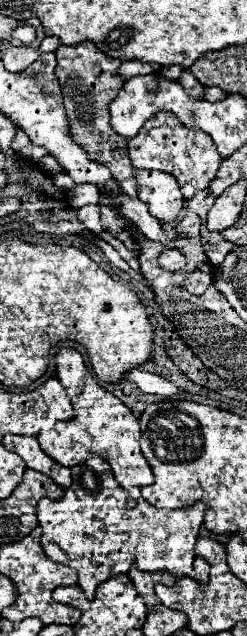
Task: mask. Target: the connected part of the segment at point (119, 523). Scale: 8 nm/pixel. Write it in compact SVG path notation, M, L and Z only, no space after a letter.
M84 463L84 465L72 467L72 481L74 481L72 487L66 489L66 493L64 493L62 499L58 499L58 501L42 499L42 501L38 503L38 507L36 507L36 517L38 517L38 523L40 523L40 527L42 527L42 549L44 549L44 553L46 553L52 561L62 563L62 565L68 565L68 567L72 567L72 569L78 571L78 585L82 587L84 595L86 595L90 601L92 601L92 597L96 595L96 587L98 587L100 583L108 581L112 575L128 573L130 567L134 567L134 565L136 565L136 567L142 567L142 571L150 571L150 573L152 573L152 571L168 571L168 573L172 573L174 577L192 577L192 579L196 579L196 581L200 581L200 583L208 583L210 565L208 565L208 561L204 561L202 557L198 557L198 555L194 553L194 543L196 543L196 539L198 539L200 525L202 525L202 521L204 521L204 511L206 511L206 505L204 505L204 503L194 503L194 505L188 507L188 509L174 509L174 511L170 511L170 509L156 509L154 505L150 505L148 501L144 501L144 497L140 495L138 489L134 489L134 491L122 489L122 487L116 483L116 479L114 479L112 473L102 473L102 469L96 469L92 463Z

